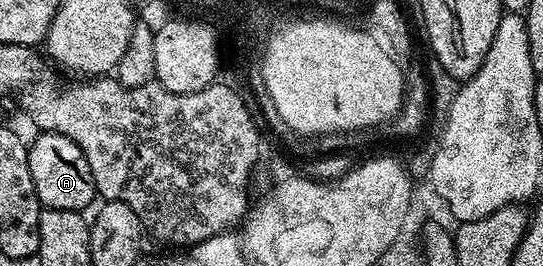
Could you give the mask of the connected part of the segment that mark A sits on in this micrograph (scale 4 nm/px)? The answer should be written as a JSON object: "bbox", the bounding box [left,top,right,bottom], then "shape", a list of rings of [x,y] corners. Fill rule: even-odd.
{"bbox":[27,132,97,212],"shape":[[[39,132],[36,140],[30,141],[27,153],[29,154],[29,174],[33,174],[33,186],[37,190],[37,198],[43,208],[56,208],[57,210],[73,210],[83,212],[91,204],[91,199],[96,199],[97,193],[93,174],[89,170],[89,162],[85,162],[85,154],[81,154],[81,146],[65,134],[56,132]]]}

